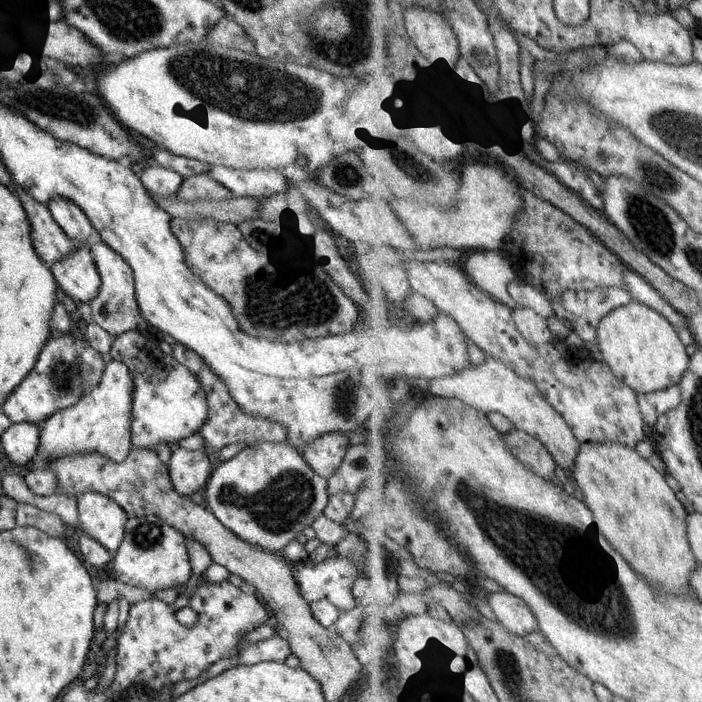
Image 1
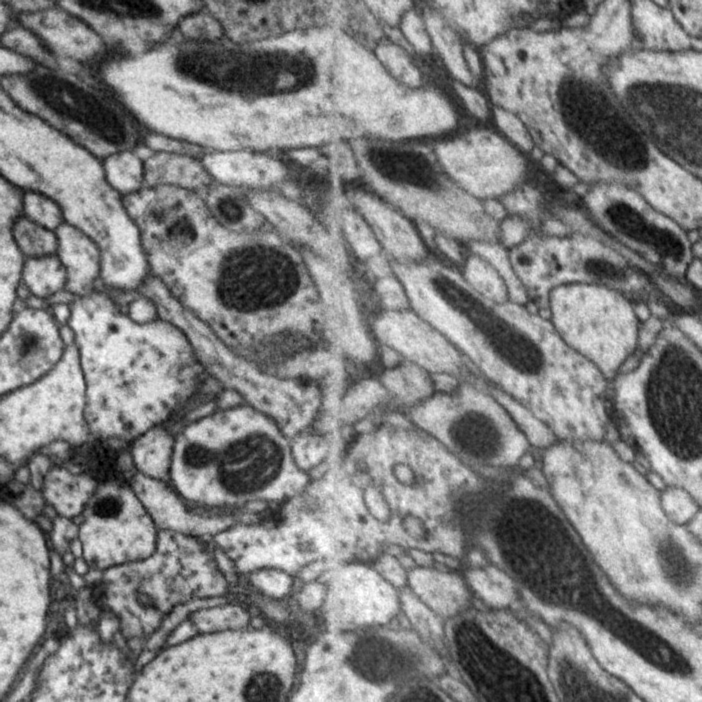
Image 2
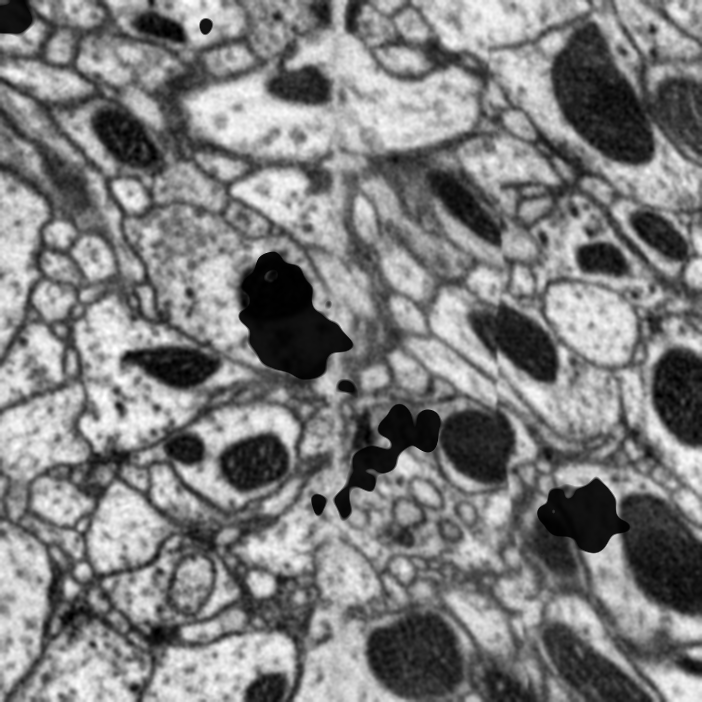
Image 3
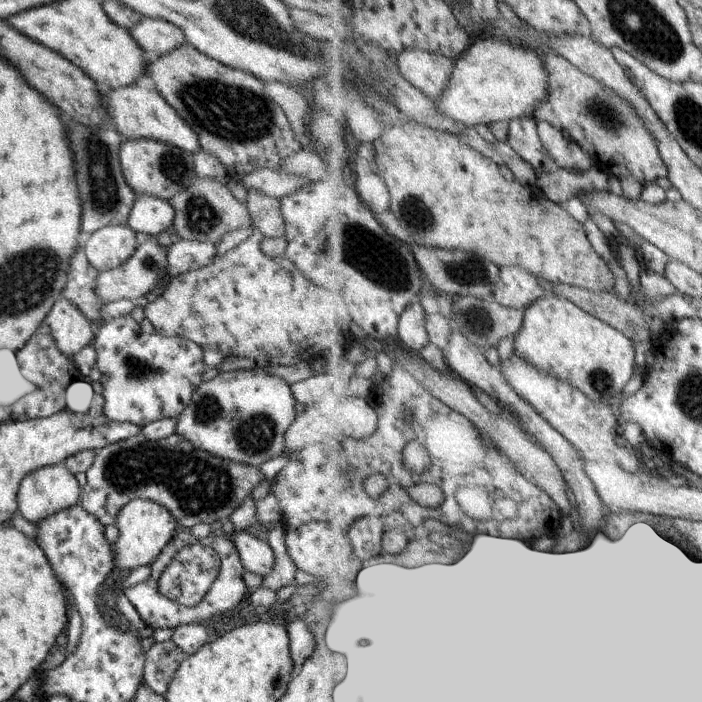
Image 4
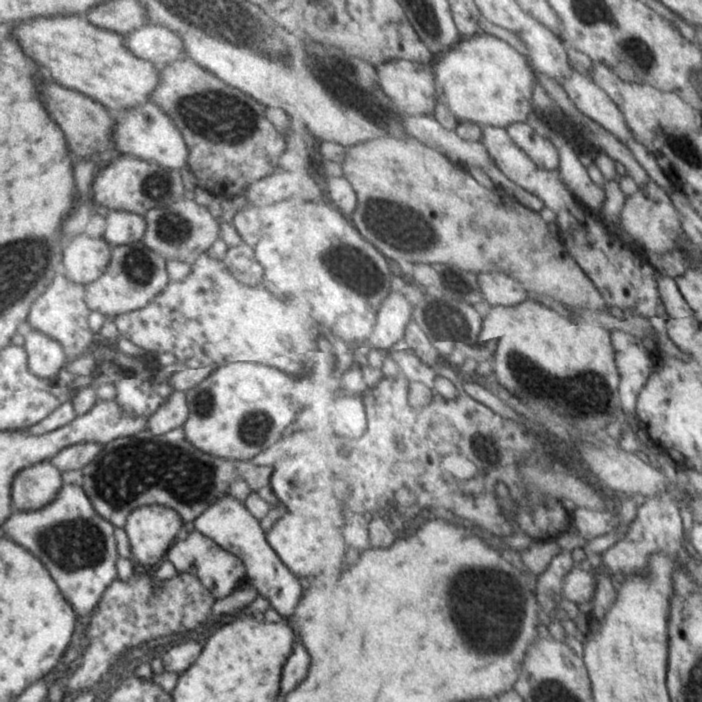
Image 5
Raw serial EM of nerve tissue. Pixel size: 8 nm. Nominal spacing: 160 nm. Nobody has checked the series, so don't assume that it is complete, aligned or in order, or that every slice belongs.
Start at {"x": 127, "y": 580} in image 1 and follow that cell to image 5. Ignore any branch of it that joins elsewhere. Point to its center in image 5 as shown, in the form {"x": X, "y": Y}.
{"x": 150, "y": 531}

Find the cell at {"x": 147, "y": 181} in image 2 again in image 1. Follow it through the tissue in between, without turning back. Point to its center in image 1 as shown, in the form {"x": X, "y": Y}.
{"x": 202, "y": 188}

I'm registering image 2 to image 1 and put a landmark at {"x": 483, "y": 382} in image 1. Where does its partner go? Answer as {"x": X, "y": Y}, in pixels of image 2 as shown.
{"x": 443, "y": 352}

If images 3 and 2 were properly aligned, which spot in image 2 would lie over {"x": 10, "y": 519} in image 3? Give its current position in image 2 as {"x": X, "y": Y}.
{"x": 9, "y": 511}

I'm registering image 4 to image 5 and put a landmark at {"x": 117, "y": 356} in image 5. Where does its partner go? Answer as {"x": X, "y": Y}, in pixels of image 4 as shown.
{"x": 150, "y": 349}

